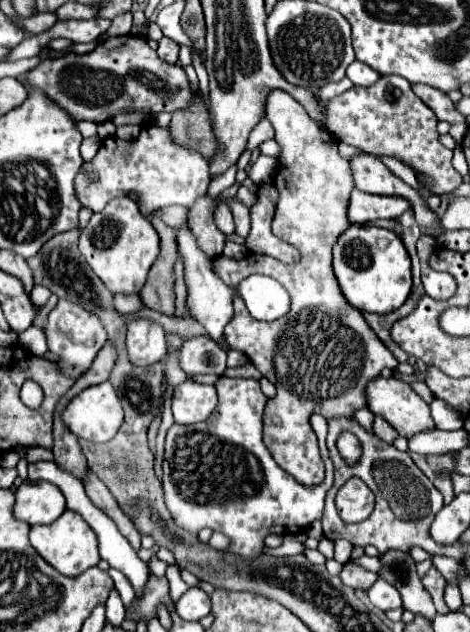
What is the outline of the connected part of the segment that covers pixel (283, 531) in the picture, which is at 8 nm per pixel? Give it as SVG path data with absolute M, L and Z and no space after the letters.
M220 377L216 383L218 389L218 407L212 411L210 419L196 425L172 425L166 433L166 455L162 461L162 483L166 493L166 505L178 527L198 533L204 527L224 533L230 537L232 545L227 551L240 553L242 557L256 557L262 553L264 537L270 533L276 535L296 535L308 529L316 519L322 519L324 497L334 481L334 467L326 449L328 423L324 417L312 415L310 423L320 443L320 453L326 463L326 481L318 487L298 487L298 481L284 473L278 463L270 457L266 445L262 443L262 409L266 405L266 395L260 391L256 379L230 379Z

